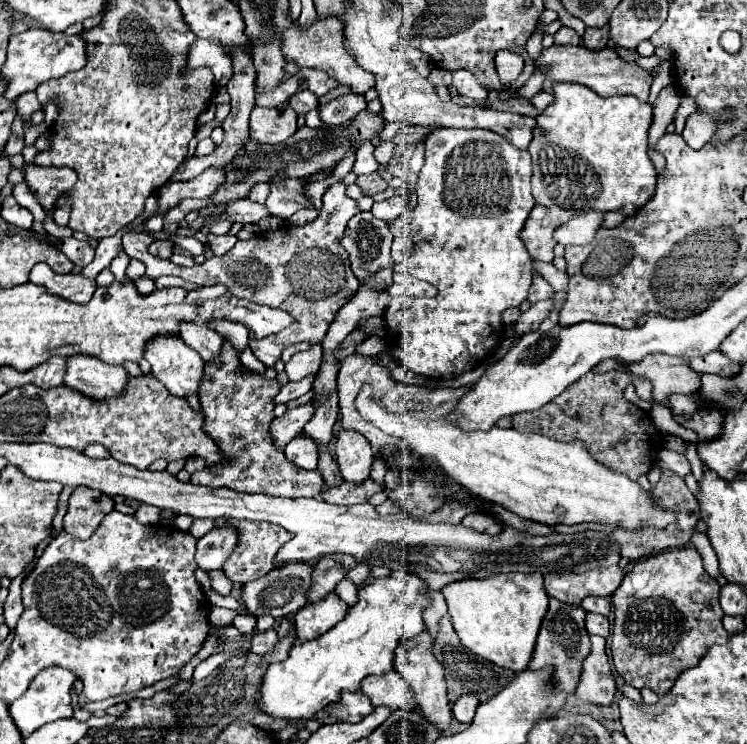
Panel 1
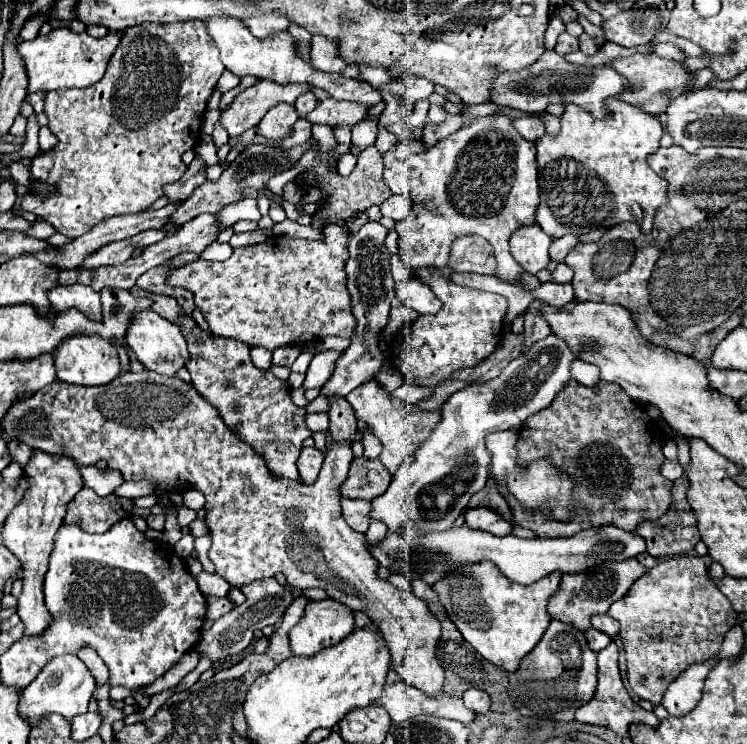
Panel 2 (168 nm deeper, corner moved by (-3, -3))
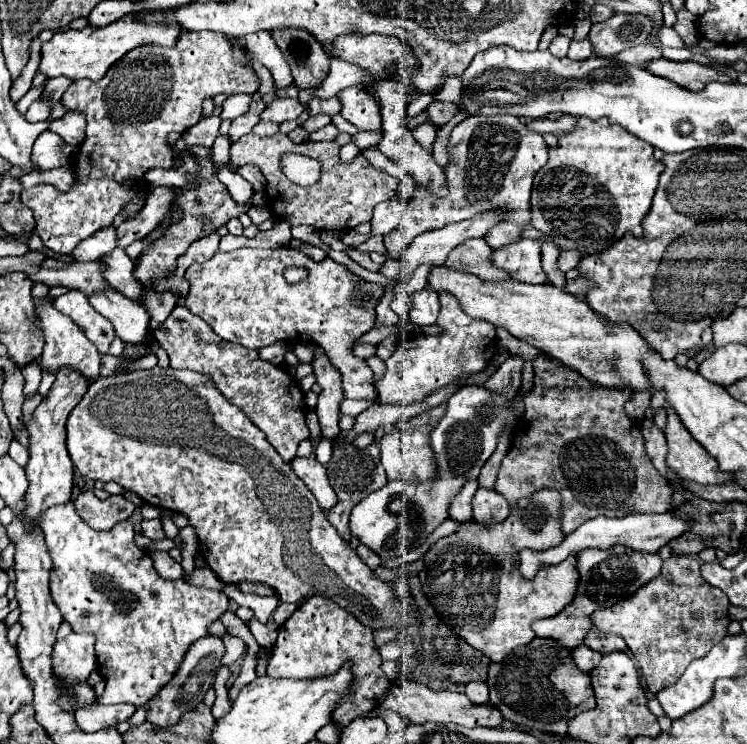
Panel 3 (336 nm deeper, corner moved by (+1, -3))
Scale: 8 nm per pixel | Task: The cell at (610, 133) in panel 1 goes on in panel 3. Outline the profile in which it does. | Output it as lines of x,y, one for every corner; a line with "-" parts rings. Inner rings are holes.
577,117
575,129
559,139
557,147
549,149
549,161
537,171
531,193
531,225
547,235
555,237
555,245
563,249
579,249
581,255
589,251
603,251
621,235
631,231
633,235
643,235
641,219
651,209
651,199
659,185
659,175
663,163
653,157
653,147
623,127
609,123
606,117
597,121

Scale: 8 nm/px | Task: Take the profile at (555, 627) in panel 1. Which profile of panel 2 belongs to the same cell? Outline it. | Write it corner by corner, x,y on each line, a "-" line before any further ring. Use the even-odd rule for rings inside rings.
551,621
537,647
525,655
525,659
521,659
521,665
515,673
509,673
507,693
523,717
569,723
573,721
577,707
593,699
595,687
597,659
585,641
585,633
571,625

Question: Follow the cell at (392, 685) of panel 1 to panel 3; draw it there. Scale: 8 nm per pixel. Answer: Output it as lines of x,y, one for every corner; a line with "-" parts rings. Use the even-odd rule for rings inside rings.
405,681
403,685
395,685
391,689
391,697
395,699
395,705
403,717
407,717
411,723
457,723
463,727
497,727
503,721
503,715
493,705
473,705
463,693
451,693
451,691
431,691
429,687

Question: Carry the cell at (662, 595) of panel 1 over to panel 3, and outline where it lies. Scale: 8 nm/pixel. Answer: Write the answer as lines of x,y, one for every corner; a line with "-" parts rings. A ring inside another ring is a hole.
673,555
663,563
661,575
639,587
633,595
621,599
619,603
599,609
593,613
593,629
599,633
617,633
625,639
629,651
637,659
637,665
643,673
643,679
647,683
647,689
655,695
661,689
673,685
687,665
693,659
699,659
711,651
713,645
717,645
727,635
729,625
729,599
723,591
717,587
711,587
705,583
699,575
699,559
695,555

